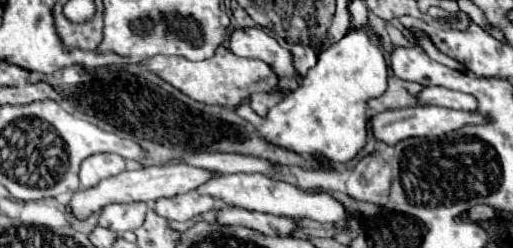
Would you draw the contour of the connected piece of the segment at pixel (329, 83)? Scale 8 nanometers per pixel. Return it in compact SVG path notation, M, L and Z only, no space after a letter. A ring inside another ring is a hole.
M353 26L353 30L345 38L341 38L337 44L329 46L325 52L319 54L317 66L307 72L303 86L289 92L277 106L269 110L265 118L255 114L247 102L243 102L237 108L237 114L245 118L257 130L257 134L269 144L291 150L295 154L321 156L337 164L337 162L353 160L363 150L365 140L367 140L367 114L365 114L367 100L381 96L385 90L387 90L387 62L379 48L379 36L373 34L371 30L361 30Z

